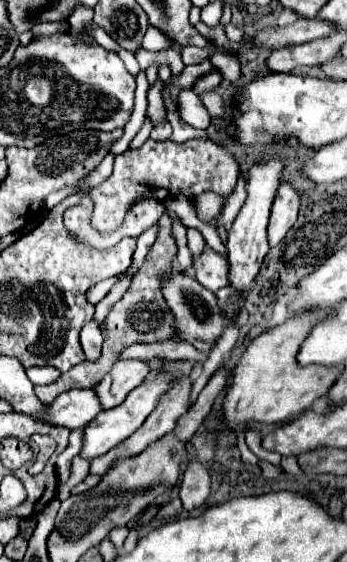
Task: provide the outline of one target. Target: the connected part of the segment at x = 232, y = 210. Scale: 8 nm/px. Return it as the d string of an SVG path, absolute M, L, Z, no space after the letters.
M239 178L237 190L235 190L231 196L225 198L225 204L223 204L223 208L221 208L221 212L219 212L217 220L215 220L215 224L217 224L217 226L231 224L231 222L237 218L237 214L239 214L243 202L245 202L245 196L247 196L247 192L245 192L245 182L243 182L243 178Z

